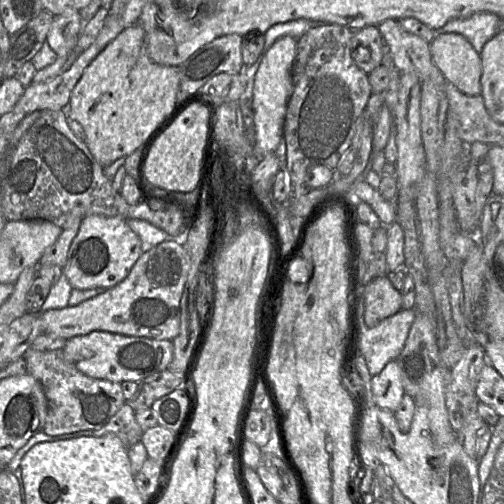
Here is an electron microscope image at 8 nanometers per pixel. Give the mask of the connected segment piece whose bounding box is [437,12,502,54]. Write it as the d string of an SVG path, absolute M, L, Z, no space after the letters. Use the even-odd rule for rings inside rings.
M477 12L464 18L449 20L437 32L462 35L480 54L485 44L499 32L501 19L491 12Z

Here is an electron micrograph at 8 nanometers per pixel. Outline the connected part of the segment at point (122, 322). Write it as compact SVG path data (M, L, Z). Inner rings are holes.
M173 240L164 241L136 261L129 275L116 286L76 306L40 314L43 334L66 340L92 331L106 331L156 340L173 340L180 331L180 300L188 281L190 256Z

